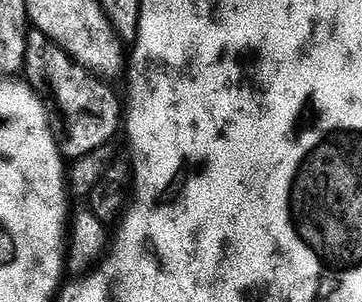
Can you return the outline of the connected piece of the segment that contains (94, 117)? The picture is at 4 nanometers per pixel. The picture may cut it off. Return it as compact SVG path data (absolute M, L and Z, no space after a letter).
M30 28L25 38L23 77L32 85L33 92L44 98L54 110L57 108L65 120L55 125L57 145L61 148L62 157L76 159L89 156L97 148L110 144L116 133L118 136L123 125L123 101L117 98L116 91L109 86L112 84L90 69L76 64L62 45L56 45L38 29Z

